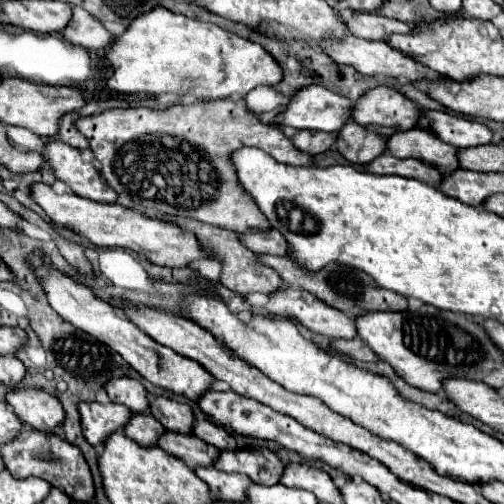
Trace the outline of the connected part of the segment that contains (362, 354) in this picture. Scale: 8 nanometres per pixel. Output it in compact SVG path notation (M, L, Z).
M332 339L330 341L330 347L336 351L336 353L340 353L340 355L346 355L346 357L350 357L350 359L354 359L354 361L374 361L374 359L378 359L376 355L374 355L374 351L370 349L370 347L366 347L364 345L364 341L360 341L360 339L350 339L350 341L342 341L342 339Z

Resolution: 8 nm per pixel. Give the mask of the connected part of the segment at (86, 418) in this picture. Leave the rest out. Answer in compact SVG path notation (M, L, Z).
M80 403L78 405L82 415L82 431L88 443L102 449L106 439L116 433L124 431L126 423L132 419L128 407L122 405L102 405L102 403Z

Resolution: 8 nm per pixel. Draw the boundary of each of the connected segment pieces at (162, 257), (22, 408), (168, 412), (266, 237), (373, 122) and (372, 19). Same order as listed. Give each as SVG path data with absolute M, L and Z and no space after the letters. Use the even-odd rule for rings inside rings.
M32 183L30 197L46 211L46 215L52 219L52 223L86 237L96 247L130 249L130 251L144 255L150 263L166 265L166 267L186 267L202 257L208 257L192 233L186 233L180 227L166 223L162 219L146 217L144 213L140 213L136 209L126 209L116 203L96 203L90 199L78 197L74 193L58 195L46 183Z
M20 387L8 393L8 403L12 405L14 413L22 419L22 423L46 433L54 435L58 427L64 425L66 413L62 409L62 403L56 395L44 391L44 389L32 389L32 387Z
M152 397L150 411L164 427L168 427L168 431L190 435L194 429L196 417L188 403L180 403L168 397Z
M254 231L254 233L242 233L240 241L254 253L270 253L270 255L286 255L286 241L278 231Z
M390 87L368 89L352 107L350 119L362 127L392 127L394 131L416 127L420 109Z
M346 13L346 23L356 37L370 41L386 41L392 33L402 33L402 35L416 33L412 25L376 13Z

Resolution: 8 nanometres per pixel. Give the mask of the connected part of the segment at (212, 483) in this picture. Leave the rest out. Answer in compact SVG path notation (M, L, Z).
M200 467L196 475L208 483L210 493L216 501L234 501L234 503L246 503L248 501L248 489L252 485L252 479L246 475L234 475L234 473L222 473L214 467Z

